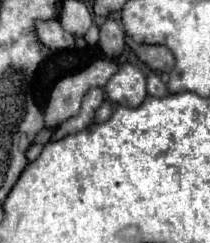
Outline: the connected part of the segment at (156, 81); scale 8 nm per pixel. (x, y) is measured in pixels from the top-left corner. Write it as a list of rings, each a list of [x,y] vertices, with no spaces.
[[[149,74],[147,76],[147,92],[151,96],[167,96],[167,86],[161,82],[161,78],[157,74]]]

